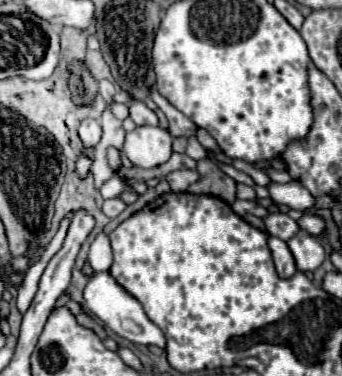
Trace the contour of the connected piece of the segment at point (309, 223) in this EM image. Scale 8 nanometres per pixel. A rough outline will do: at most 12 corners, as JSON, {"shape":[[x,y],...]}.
{"shape":[[304,214],[297,223],[315,237],[326,230],[318,215]]}

